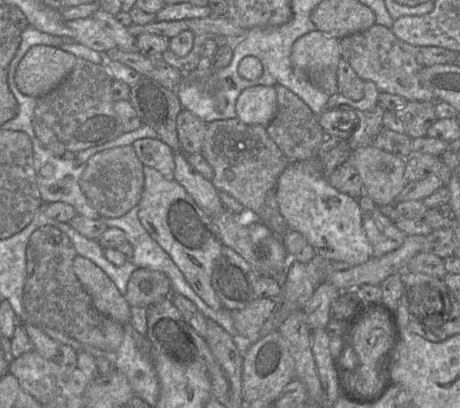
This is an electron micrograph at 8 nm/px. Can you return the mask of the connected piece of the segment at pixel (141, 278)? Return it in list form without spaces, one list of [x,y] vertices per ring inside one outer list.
[[[137,268],[129,278],[124,297],[131,307],[148,308],[171,293],[171,281],[166,274]]]

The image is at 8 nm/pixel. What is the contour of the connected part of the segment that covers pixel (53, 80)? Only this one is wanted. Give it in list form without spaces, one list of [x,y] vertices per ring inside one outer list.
[[[37,44],[19,62],[15,74],[18,89],[25,95],[42,97],[54,90],[73,70],[77,57],[59,47]]]

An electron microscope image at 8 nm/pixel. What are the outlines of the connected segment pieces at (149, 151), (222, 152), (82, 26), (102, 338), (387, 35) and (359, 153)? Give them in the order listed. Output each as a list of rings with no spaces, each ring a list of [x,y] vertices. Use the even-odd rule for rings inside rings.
[[[143,138],[132,144],[143,165],[154,168],[165,178],[173,178],[175,170],[174,152],[160,138]]]
[[[240,119],[216,120],[207,124],[203,150],[201,152],[212,167],[213,186],[218,191],[224,191],[234,197],[248,212],[253,221],[259,221],[268,193],[275,189],[278,177],[290,163],[275,142],[269,137],[263,125],[250,125]]]
[[[92,17],[78,18],[65,22],[75,31],[75,41],[97,52],[106,53],[116,48],[116,44],[98,22]]]
[[[42,226],[31,234],[26,247],[27,277],[22,292],[24,309],[30,316],[30,324],[40,329],[41,326],[49,326],[77,340],[83,346],[115,351],[123,340],[124,327],[121,323],[99,313],[93,306],[90,296],[73,270],[73,260],[77,255],[69,237],[54,226]]]
[[[378,24],[339,40],[341,57],[345,59],[363,81],[373,82],[379,92],[395,94],[407,101],[435,102],[433,93],[419,79],[421,65],[404,50],[392,30]]]
[[[369,145],[353,151],[350,163],[359,174],[364,193],[378,207],[393,205],[405,186],[405,159]]]

